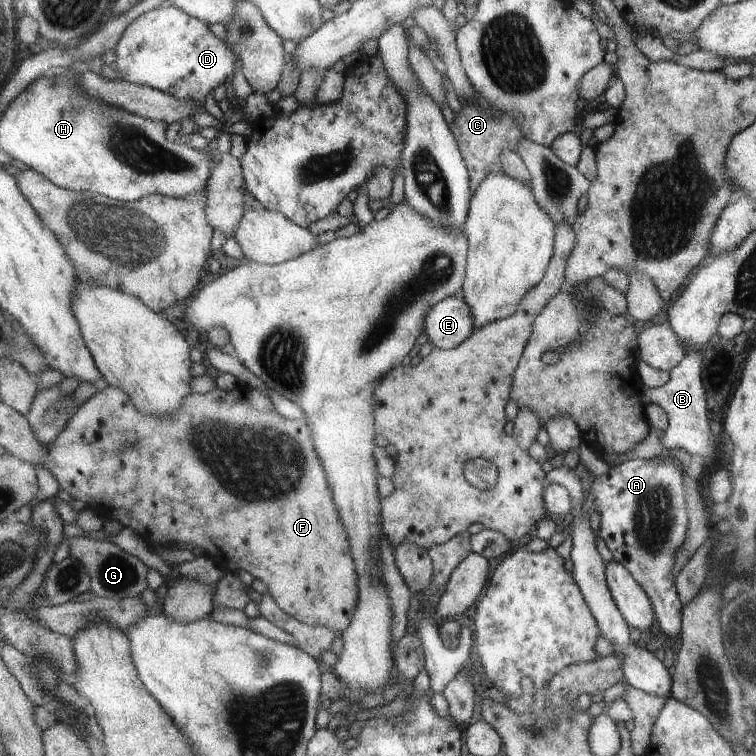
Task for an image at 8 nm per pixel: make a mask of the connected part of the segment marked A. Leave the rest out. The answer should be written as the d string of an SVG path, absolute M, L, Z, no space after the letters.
M669 451L654 458L629 459L610 466L603 474L593 476L588 491L594 497L591 503L593 511L599 515L599 527L596 534L605 542L613 560L629 572L629 576L647 596L661 634L675 642L678 642L680 634L680 608L682 606L677 598L674 579L670 571L673 568L675 552L683 544L687 532L683 485L685 466L683 464L686 465L685 459L680 453Z

